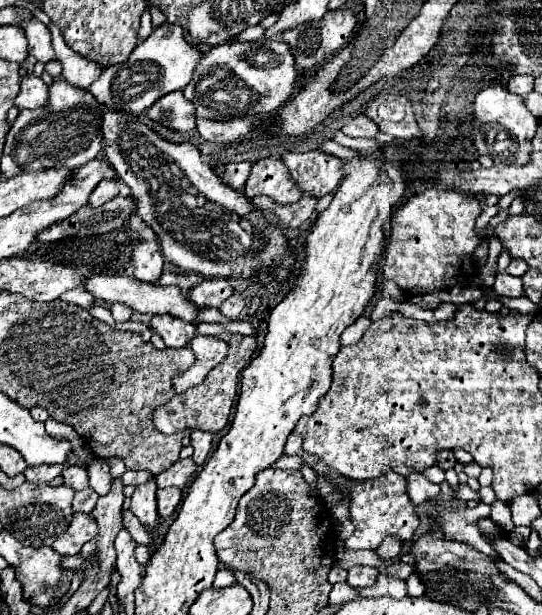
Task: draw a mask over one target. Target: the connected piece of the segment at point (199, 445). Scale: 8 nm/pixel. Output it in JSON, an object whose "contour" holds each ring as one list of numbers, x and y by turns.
{"contour":[[192,431,190,445,194,447,194,457,192,457,194,463,204,465,208,455,210,455,210,449,212,449,212,433,208,433,208,431]]}

